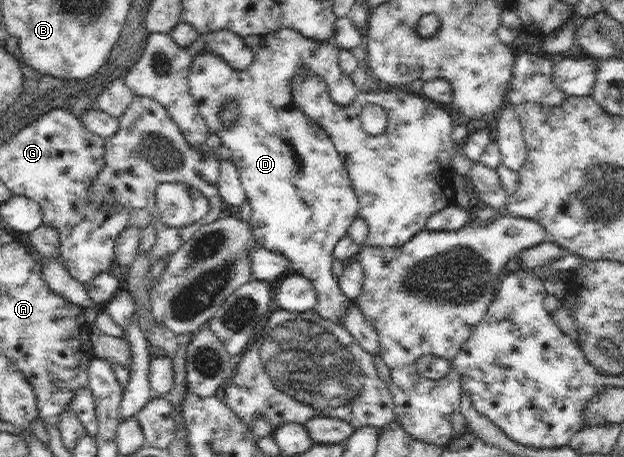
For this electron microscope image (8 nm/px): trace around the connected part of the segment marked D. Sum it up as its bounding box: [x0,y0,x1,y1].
[189,16,363,324]

